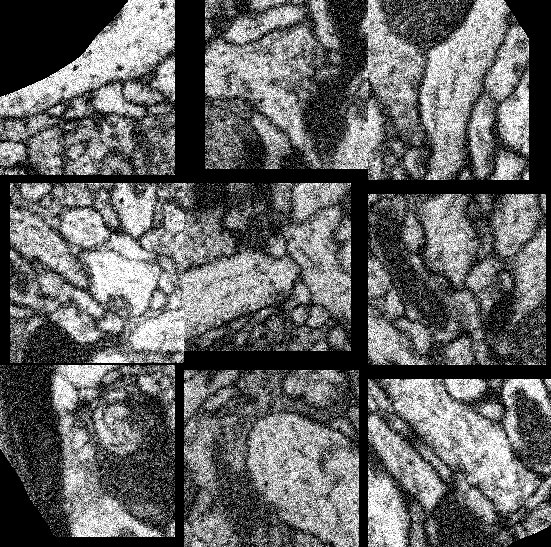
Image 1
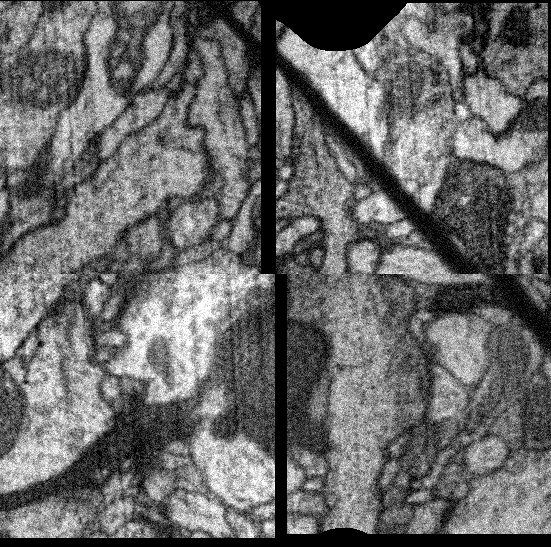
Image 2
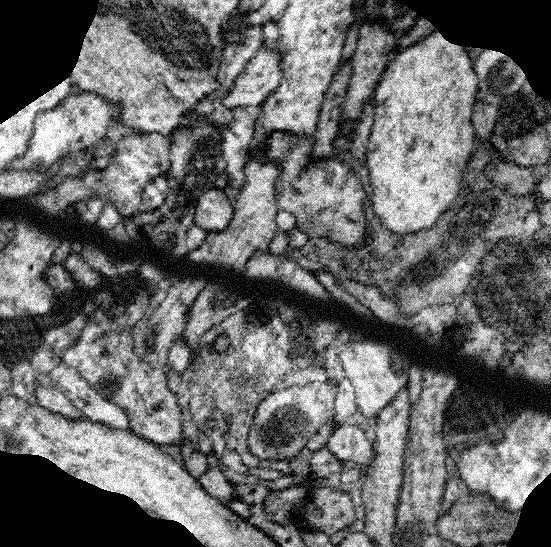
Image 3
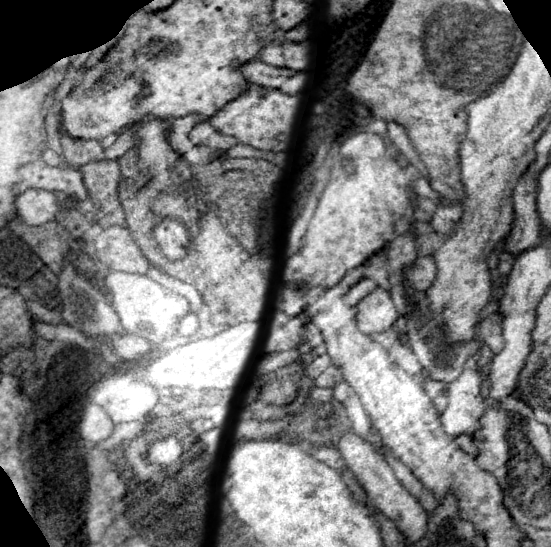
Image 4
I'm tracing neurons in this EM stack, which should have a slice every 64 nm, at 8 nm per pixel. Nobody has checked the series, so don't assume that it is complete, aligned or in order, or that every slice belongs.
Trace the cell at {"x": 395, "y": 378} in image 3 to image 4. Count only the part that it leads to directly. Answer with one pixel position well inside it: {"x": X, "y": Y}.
{"x": 146, "y": 309}

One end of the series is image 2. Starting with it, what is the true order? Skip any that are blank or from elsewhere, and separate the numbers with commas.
2, 4, 1, 3

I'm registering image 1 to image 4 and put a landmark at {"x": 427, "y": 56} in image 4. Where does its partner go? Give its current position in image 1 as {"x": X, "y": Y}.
{"x": 383, "y": 3}

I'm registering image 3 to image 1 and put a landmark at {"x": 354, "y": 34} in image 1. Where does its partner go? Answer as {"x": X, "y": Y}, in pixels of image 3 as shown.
{"x": 58, "y": 314}

